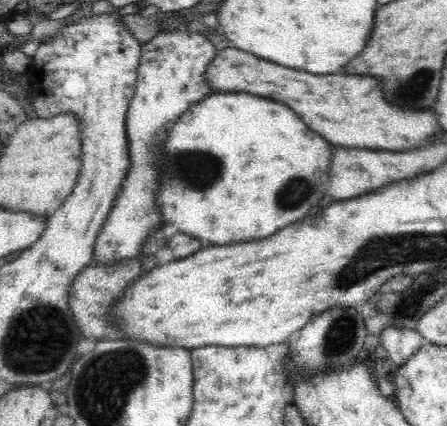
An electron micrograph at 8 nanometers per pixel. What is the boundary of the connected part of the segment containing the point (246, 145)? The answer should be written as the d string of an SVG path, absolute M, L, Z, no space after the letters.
M210 94L208 98L200 104L195 104L184 111L175 121L166 128L165 139L161 142L159 148L161 159L157 164L157 191L155 192L155 202L157 208L161 212L161 220L163 224L172 224L176 226L179 232L187 234L196 240L201 240L204 244L232 244L232 242L246 242L246 240L260 240L268 234L278 232L280 228L304 218L312 206L316 206L322 198L324 192L328 188L328 168L330 168L330 144L326 140L322 140L320 136L316 136L288 106L284 106L282 102L274 102L274 100L266 100L260 96L252 94Z

